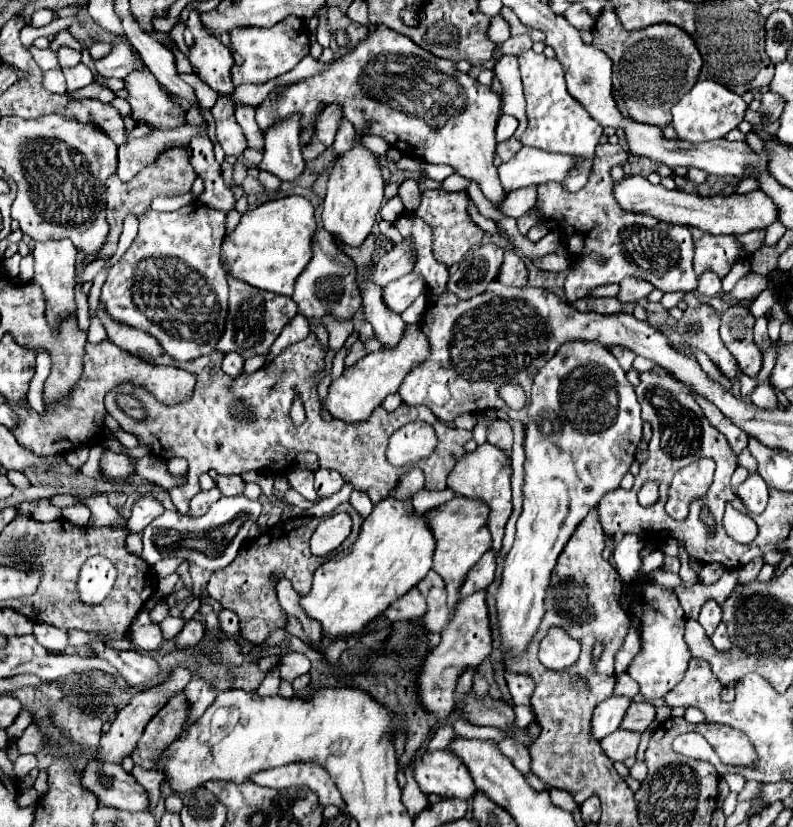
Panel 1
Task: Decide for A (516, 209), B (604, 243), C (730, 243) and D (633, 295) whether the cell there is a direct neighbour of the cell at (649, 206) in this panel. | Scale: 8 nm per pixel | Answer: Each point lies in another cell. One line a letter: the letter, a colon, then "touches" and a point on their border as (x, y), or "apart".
A: apart
B: touches (647, 214)
C: touches (720, 234)
D: apart

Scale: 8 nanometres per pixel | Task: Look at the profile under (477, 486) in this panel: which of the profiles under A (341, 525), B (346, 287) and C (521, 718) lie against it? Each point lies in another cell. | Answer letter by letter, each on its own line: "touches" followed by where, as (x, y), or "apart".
A: apart
B: apart
C: apart

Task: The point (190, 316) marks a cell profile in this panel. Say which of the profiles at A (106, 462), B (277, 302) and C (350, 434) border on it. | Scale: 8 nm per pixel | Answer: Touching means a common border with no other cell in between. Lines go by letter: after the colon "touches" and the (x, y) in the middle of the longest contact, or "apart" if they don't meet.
A: apart
B: touches (226, 311)
C: touches (153, 337)

